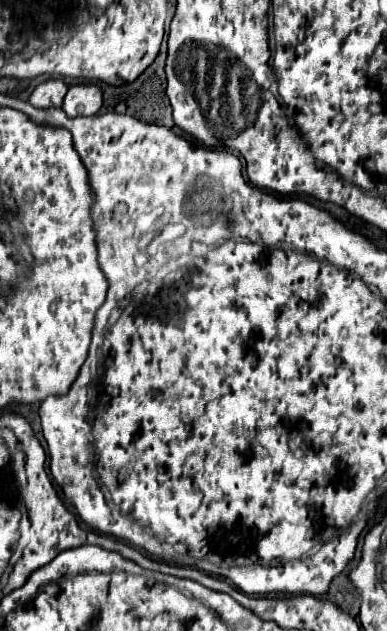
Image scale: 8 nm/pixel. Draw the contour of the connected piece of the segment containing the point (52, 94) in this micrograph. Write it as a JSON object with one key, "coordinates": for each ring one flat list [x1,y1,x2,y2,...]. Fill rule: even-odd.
{"coordinates":[[48,79,36,85,34,93,30,95,30,103,34,107,60,107,66,91,68,85,62,79]]}

